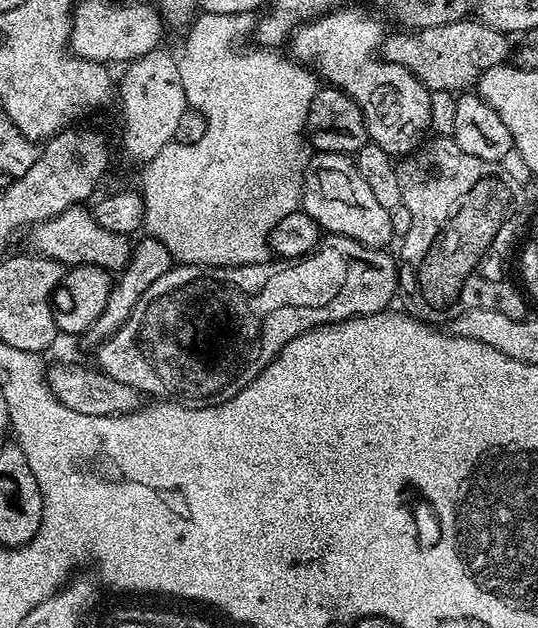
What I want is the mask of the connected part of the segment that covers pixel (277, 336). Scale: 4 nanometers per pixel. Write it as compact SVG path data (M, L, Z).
M326 235L309 255L302 256L292 267L281 267L285 268L271 273L258 292L245 292L247 272L244 268L206 268L204 264L174 263L173 267L167 270L167 274L163 274L163 278L155 278L155 283L147 286L147 290L143 290L143 294L139 298L139 302L135 302L135 310L131 310L127 322L123 322L123 326L117 329L108 340L100 341L98 348L101 349L97 352L96 367L111 378L115 378L115 382L123 382L149 398L188 402L193 406L222 404L235 398L235 394L239 394L239 390L247 387L279 354L279 350L283 350L283 346L287 346L287 342L291 342L291 338L309 332L312 328L318 328L321 324L337 324L341 320L351 319L352 316L370 316L376 312L384 312L392 305L389 303L395 300L399 292L397 286L399 264L394 253L392 256L385 248L372 248L363 242L355 242L355 238L346 236Z

